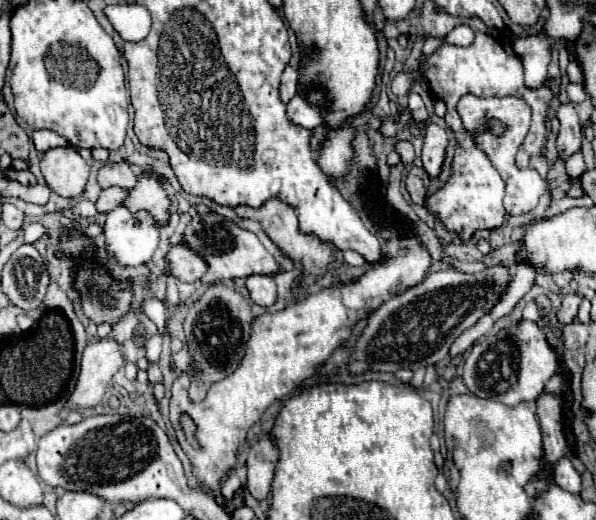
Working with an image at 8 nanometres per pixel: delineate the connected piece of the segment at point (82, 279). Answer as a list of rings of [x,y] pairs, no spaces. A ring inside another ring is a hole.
[[[82,262],[80,264],[80,270],[76,274],[76,288],[82,294],[84,314],[98,324],[102,324],[102,322],[116,324],[126,314],[126,310],[130,308],[132,292],[128,290],[128,282],[116,282],[114,278],[110,278],[110,274],[104,268],[96,266],[94,262]]]

